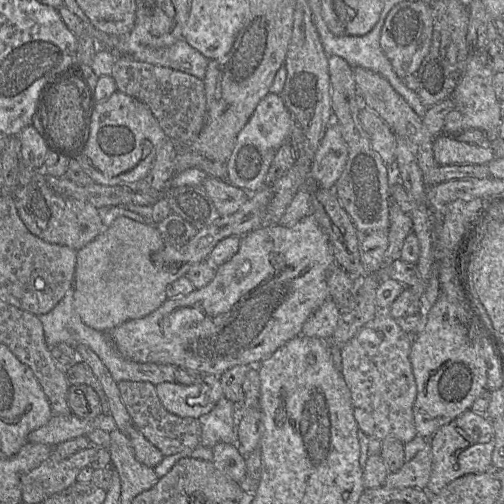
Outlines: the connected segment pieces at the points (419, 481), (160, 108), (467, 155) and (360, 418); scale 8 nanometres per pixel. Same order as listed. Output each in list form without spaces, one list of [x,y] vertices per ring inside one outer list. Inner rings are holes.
[[[429,442],[411,460],[405,461],[397,472],[387,476],[382,487],[406,488],[415,487],[425,489],[431,475],[433,463],[432,448]]]
[[[117,56],[112,77],[118,91],[148,106],[164,133],[175,144],[191,144],[198,138],[206,120],[203,80],[178,70],[137,61],[129,56]]]
[[[444,133],[435,137],[433,151],[439,165],[487,164],[494,158],[491,144],[467,143]]]
[[[379,311],[342,347],[341,372],[351,392],[354,417],[369,437],[391,437],[406,444],[418,435],[413,417],[417,386],[410,361],[411,346],[411,336],[401,329],[397,319],[387,311]]]

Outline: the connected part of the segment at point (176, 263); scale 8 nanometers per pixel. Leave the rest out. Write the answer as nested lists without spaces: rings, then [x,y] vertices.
[[[263,186],[260,190],[253,192],[237,212],[221,216],[211,225],[198,230],[193,238],[180,247],[167,245],[156,228],[156,224],[144,224],[127,217],[118,217],[110,227],[105,228],[93,241],[77,251],[73,285],[75,310],[86,325],[102,332],[109,332],[128,320],[150,314],[167,300],[168,285],[186,275],[196,263],[206,260],[221,240],[232,235],[244,236],[261,227],[272,196],[273,191],[270,186]]]

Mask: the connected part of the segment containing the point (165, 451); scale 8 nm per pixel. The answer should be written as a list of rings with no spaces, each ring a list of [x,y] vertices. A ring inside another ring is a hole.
[[[144,381],[118,382],[121,399],[132,419],[133,425],[164,456],[171,456],[185,449],[194,450],[200,445],[201,424],[198,418],[179,417],[168,412],[161,404],[156,385]]]

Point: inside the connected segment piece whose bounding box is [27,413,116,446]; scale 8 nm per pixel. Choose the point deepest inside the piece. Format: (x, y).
(60, 428)

